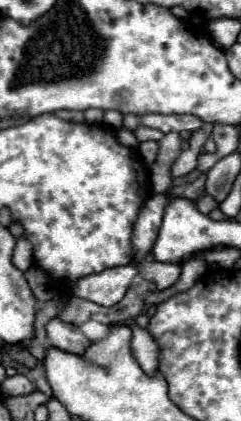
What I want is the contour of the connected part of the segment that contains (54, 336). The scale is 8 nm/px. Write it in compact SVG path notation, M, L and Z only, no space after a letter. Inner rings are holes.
M53 317L45 325L45 329L47 329L49 343L53 347L65 349L69 353L81 353L81 349L85 349L85 345L89 345L89 339L79 331L79 327L71 325L71 323L65 323L59 317Z

